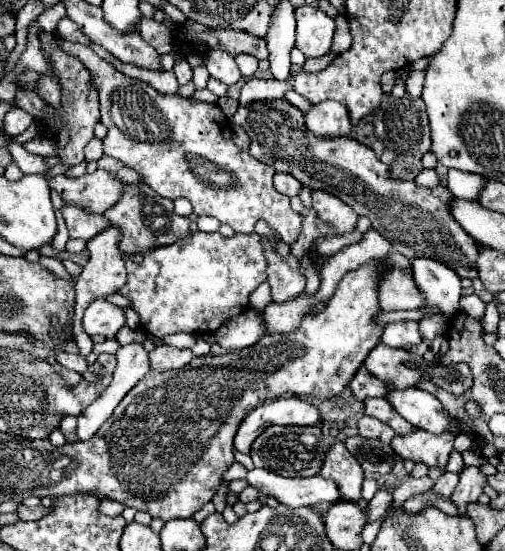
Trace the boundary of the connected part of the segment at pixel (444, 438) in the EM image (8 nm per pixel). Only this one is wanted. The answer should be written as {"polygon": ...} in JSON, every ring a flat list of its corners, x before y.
{"polygon":[[416,430,408,436,394,436,392,446,400,458,410,458,412,462,426,462,428,468,446,468,448,456,452,452,452,434,430,434,426,430]]}

